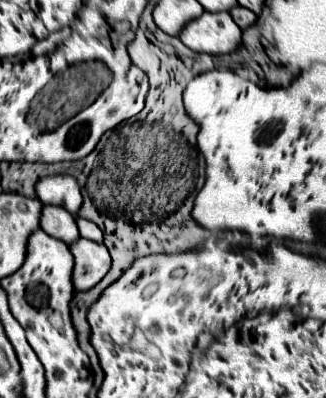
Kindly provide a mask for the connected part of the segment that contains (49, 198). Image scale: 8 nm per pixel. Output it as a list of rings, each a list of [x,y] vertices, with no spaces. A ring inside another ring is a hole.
[[[51,175],[37,183],[37,197],[43,205],[65,207],[71,215],[77,215],[81,207],[81,189],[69,175]]]

